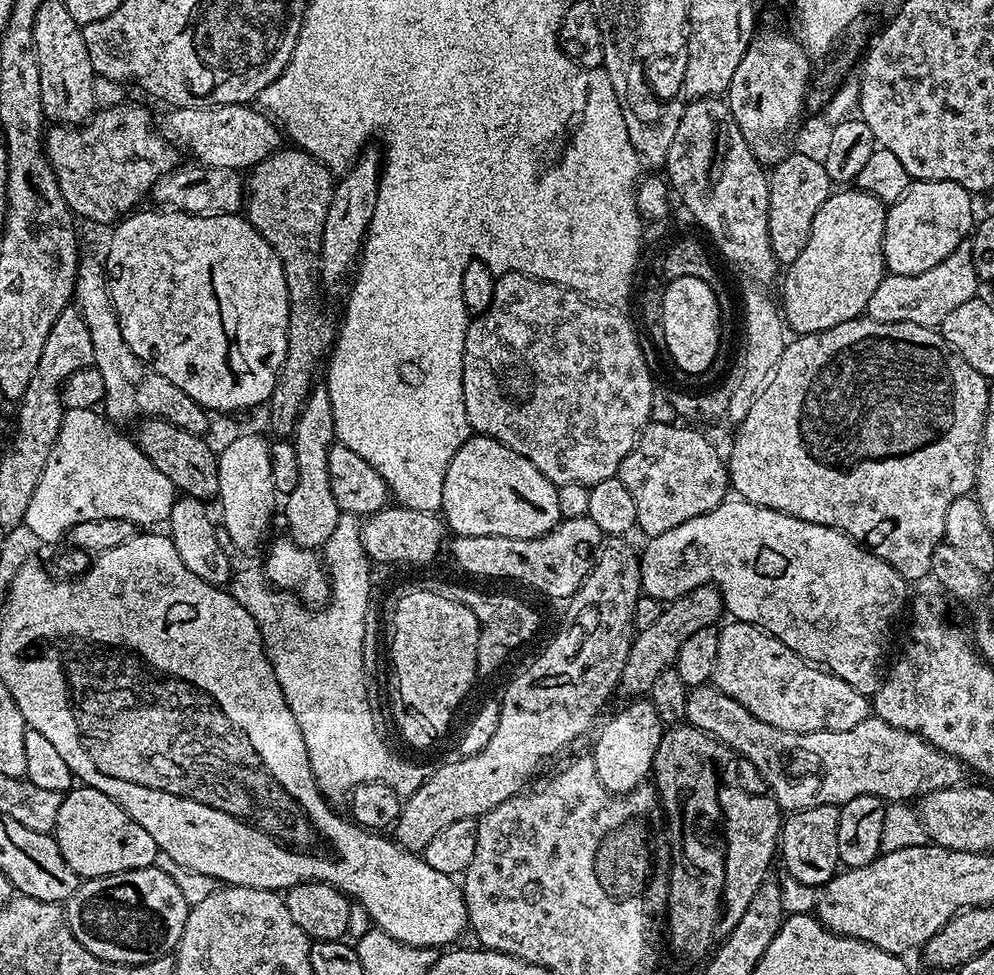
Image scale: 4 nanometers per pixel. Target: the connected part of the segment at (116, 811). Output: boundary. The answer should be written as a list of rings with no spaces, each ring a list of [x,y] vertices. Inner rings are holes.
[[[87,786],[73,787],[61,799],[54,835],[62,850],[62,858],[66,858],[70,870],[74,870],[81,878],[109,876],[135,868],[150,868],[155,862],[157,846],[154,838],[150,838],[150,834],[146,834],[146,830],[142,830],[142,826],[138,826],[138,822],[134,822],[134,818],[130,818],[126,810],[122,810],[122,806],[115,804],[106,794]]]

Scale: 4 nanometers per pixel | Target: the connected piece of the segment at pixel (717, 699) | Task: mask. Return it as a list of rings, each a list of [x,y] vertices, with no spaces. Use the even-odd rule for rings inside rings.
[[[709,682],[697,684],[687,693],[685,714],[683,719],[691,727],[731,748],[745,761],[756,767],[756,772],[768,783],[767,791],[785,813],[801,812],[810,806],[834,804],[843,806],[862,794],[878,796],[885,802],[908,802],[915,798],[923,798],[939,788],[957,787],[965,779],[966,769],[959,760],[935,748],[929,740],[923,740],[918,734],[907,732],[905,728],[890,726],[890,722],[869,718],[858,722],[858,726],[850,726],[850,730],[841,732],[791,732],[778,730],[778,726],[770,726],[770,722],[762,722],[762,718],[754,718],[742,702],[734,702],[730,694],[722,694],[716,685]]]

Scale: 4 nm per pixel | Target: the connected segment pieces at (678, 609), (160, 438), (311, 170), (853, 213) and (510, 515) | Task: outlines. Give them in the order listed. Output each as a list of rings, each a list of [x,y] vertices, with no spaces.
[[[703,584],[694,590],[690,590],[685,596],[679,596],[677,600],[671,601],[663,609],[661,616],[650,626],[639,629],[635,633],[632,648],[628,652],[628,657],[624,663],[624,669],[620,672],[620,684],[626,691],[632,692],[628,694],[644,694],[649,691],[651,684],[658,677],[660,671],[669,667],[675,661],[678,650],[682,650],[682,642],[686,642],[686,638],[690,638],[690,634],[694,634],[694,630],[702,630],[707,624],[716,624],[719,621],[721,612],[725,611],[724,599],[720,597],[720,591],[710,584]]]
[[[156,417],[143,419],[136,441],[143,453],[158,467],[158,470],[170,478],[179,493],[194,497],[195,500],[215,499],[219,492],[218,456],[215,449],[204,440],[205,437],[186,431],[168,420]]]
[[[284,146],[272,153],[262,162],[258,162],[246,176],[246,218],[262,234],[262,238],[274,250],[274,254],[282,262],[284,277],[288,283],[288,341],[286,342],[286,358],[284,366],[280,369],[280,375],[272,391],[270,407],[272,407],[272,428],[275,435],[280,438],[291,437],[296,431],[296,423],[300,417],[300,411],[308,395],[312,392],[314,381],[312,375],[320,364],[320,359],[329,355],[334,344],[334,328],[328,325],[324,312],[320,309],[320,262],[318,253],[324,223],[326,222],[326,210],[332,201],[334,187],[333,173],[324,165],[307,156],[303,150],[295,146]]]
[[[836,190],[822,202],[821,208],[814,214],[805,249],[792,264],[787,265],[785,271],[788,273],[784,276],[782,315],[793,333],[809,336],[816,331],[828,330],[839,323],[850,322],[865,315],[870,294],[878,290],[886,275],[884,227],[887,217],[884,201],[869,192]]]
[[[469,435],[467,442],[456,451],[442,486],[442,519],[456,536],[501,536],[515,540],[533,540],[535,536],[545,536],[551,528],[560,523],[557,485],[551,484],[522,454],[510,450],[492,436]]]

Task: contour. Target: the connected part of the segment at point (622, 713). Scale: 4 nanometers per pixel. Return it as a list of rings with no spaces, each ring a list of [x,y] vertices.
[[[632,698],[600,728],[596,749],[590,752],[598,778],[606,790],[623,794],[634,790],[649,779],[656,763],[656,748],[660,745],[662,723],[648,698]]]

